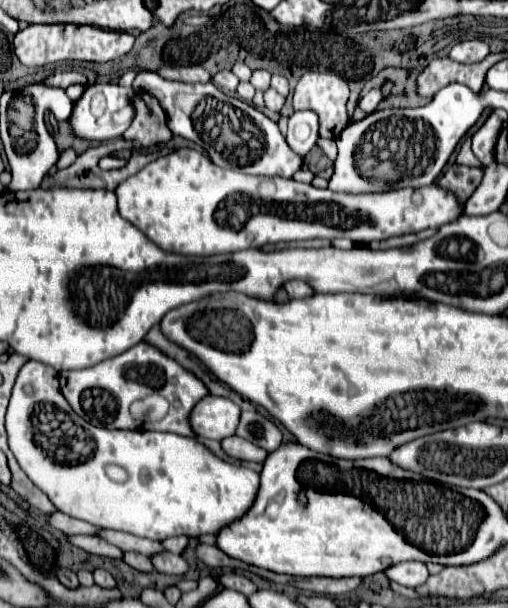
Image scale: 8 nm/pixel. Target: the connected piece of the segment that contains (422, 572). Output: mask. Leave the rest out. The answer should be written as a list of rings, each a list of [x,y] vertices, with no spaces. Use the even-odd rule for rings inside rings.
[[[401,562],[401,564],[387,568],[385,574],[389,580],[401,586],[409,586],[409,588],[419,588],[429,578],[427,566],[423,562]]]

